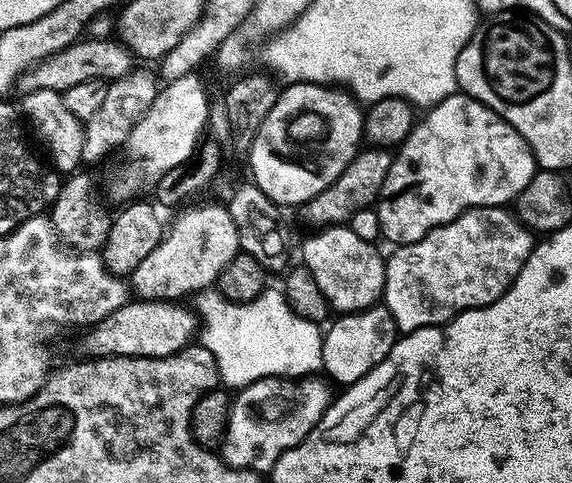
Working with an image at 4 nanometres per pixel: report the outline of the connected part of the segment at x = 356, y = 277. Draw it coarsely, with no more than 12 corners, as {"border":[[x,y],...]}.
{"border":[[346,225],[300,247],[336,313],[381,302],[385,256]]}

